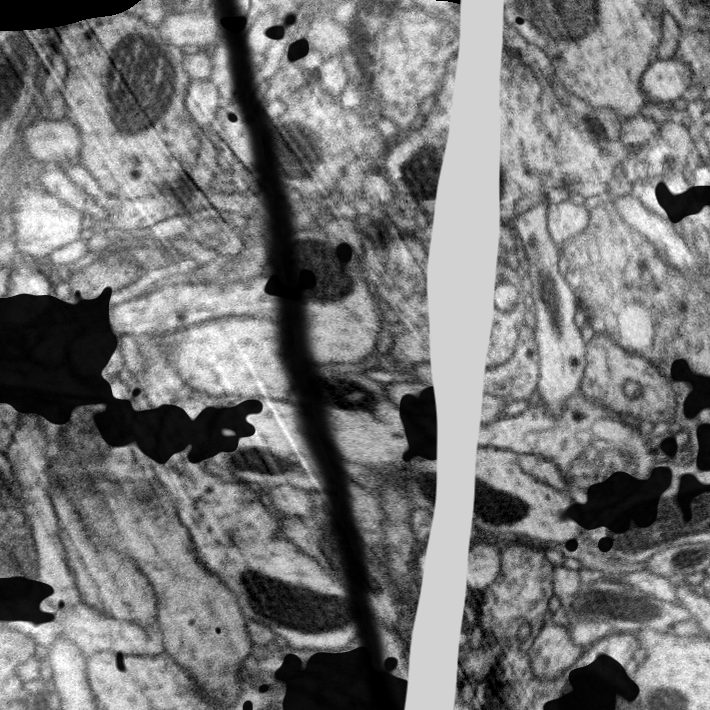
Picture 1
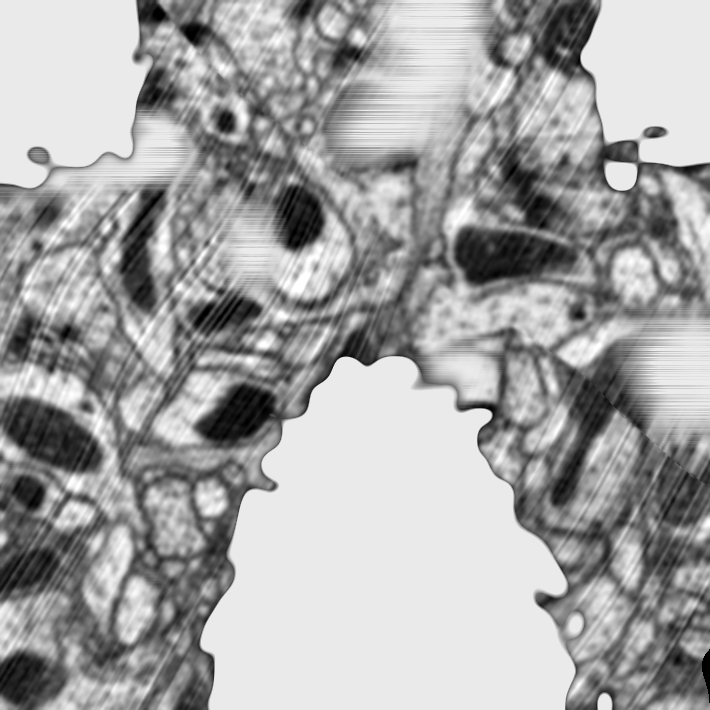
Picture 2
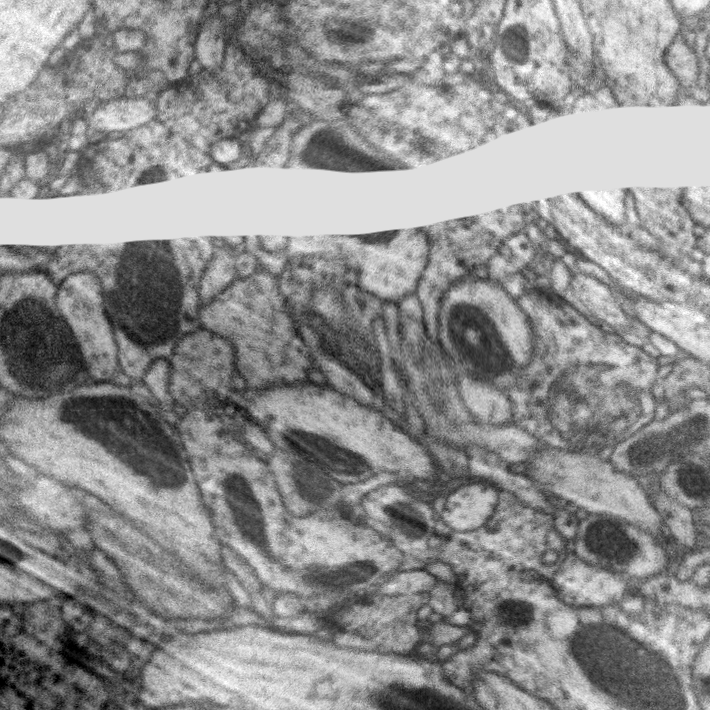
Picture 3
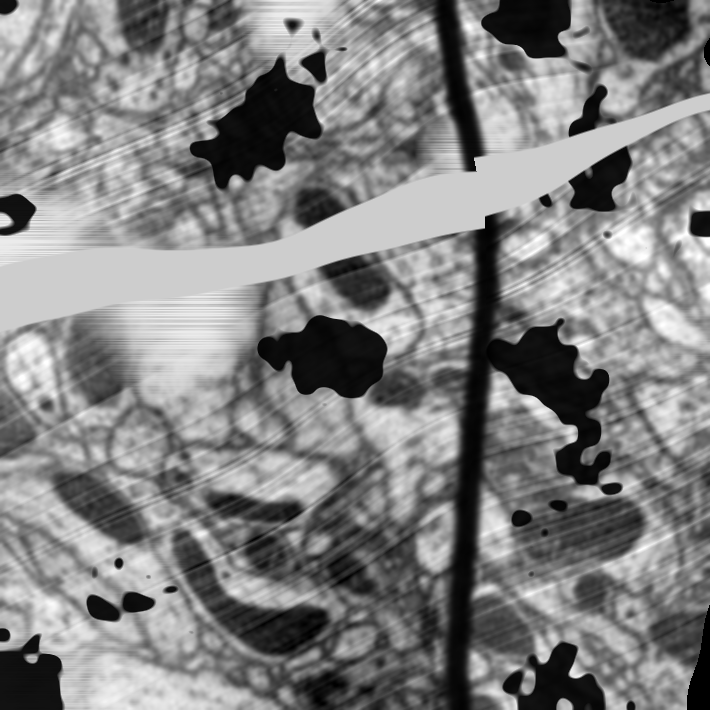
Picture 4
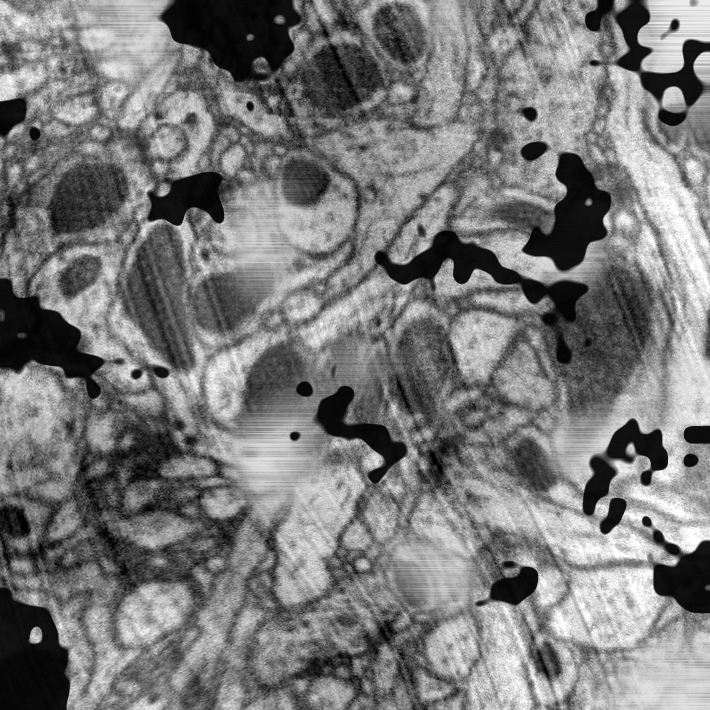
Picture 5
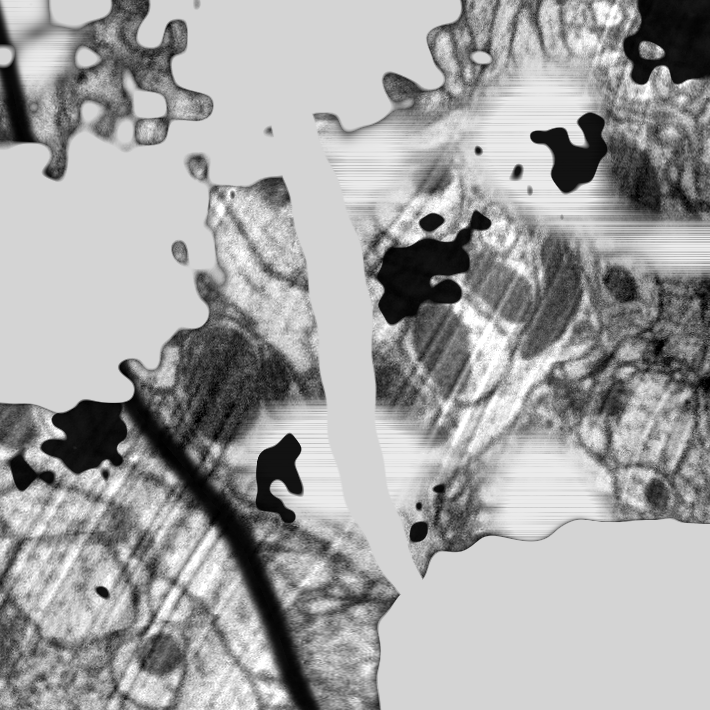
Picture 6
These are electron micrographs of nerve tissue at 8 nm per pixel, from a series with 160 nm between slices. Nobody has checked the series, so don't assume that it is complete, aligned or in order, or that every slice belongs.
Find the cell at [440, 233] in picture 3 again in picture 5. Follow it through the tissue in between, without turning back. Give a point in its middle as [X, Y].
[234, 232]

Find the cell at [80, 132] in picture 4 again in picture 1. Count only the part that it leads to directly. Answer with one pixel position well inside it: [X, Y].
[43, 223]

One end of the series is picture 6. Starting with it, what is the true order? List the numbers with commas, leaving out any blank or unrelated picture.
6, 5, 2, 1, 4, 3

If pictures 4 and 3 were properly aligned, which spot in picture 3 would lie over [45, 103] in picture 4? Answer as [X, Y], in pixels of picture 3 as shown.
[75, 91]

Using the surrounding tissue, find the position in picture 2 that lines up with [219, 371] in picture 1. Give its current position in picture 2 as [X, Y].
[472, 323]

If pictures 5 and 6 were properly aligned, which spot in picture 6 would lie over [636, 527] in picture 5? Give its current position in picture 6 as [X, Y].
[73, 493]

